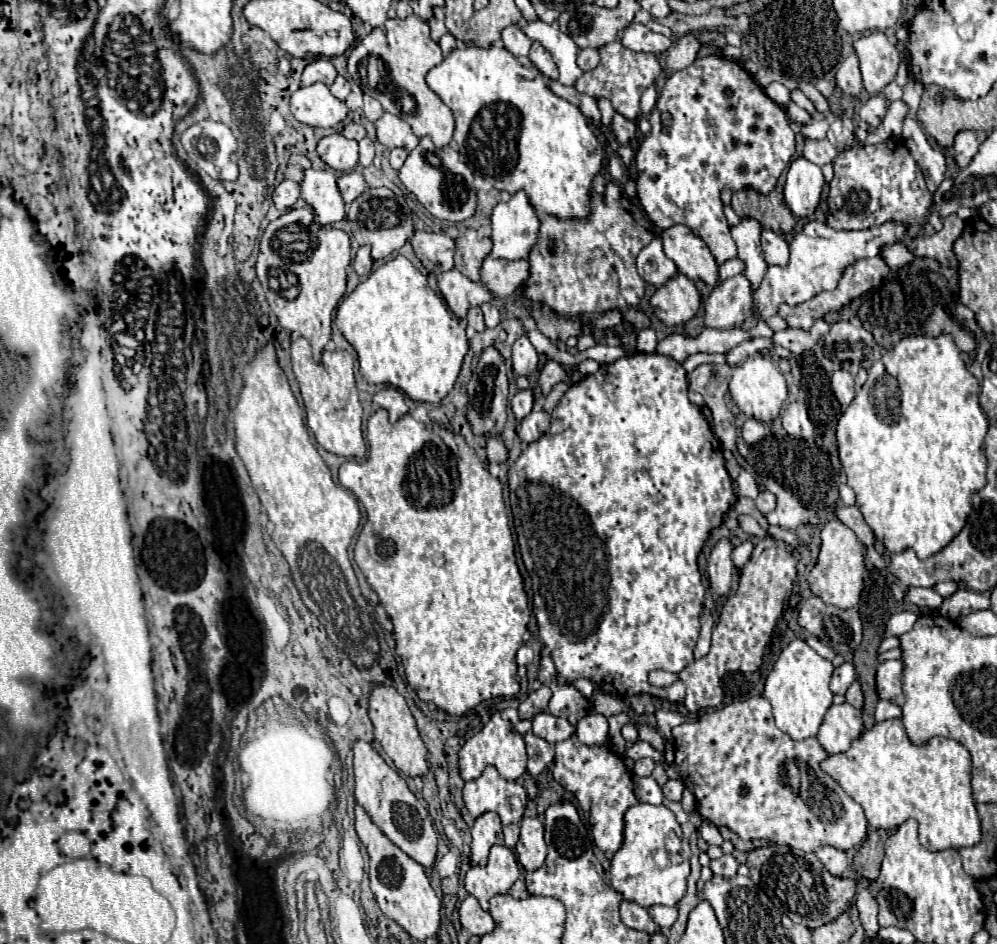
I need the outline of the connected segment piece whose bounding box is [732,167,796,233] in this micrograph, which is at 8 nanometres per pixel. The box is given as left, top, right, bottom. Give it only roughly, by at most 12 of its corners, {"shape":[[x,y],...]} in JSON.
{"shape":[[788,167],[764,195],[752,187],[732,193],[738,217],[754,217],[776,233],[794,229],[784,203]]}

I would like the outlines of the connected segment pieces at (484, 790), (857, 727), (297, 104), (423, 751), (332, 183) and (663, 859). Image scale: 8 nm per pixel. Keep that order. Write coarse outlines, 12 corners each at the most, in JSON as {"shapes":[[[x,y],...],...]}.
{"shapes":[[[496,767],[464,785],[472,817],[494,811],[502,825],[520,823],[526,789]],[[828,709],[816,739],[830,755],[846,753],[862,733],[862,711]],[[324,83],[300,87],[290,107],[300,123],[336,127],[346,103]],[[394,687],[370,693],[376,739],[396,769],[424,777],[428,749]],[[308,169],[302,199],[320,225],[346,217],[336,173]],[[664,805],[624,815],[610,885],[642,907],[678,905],[690,843]]]}

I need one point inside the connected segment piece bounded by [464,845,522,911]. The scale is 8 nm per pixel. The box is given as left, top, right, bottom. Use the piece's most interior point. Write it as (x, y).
(503, 870)

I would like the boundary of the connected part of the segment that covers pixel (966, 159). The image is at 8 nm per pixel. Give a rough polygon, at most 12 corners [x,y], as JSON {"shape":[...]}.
{"shape":[[976,131],[956,135],[956,163],[964,169],[972,161],[980,139]]}

